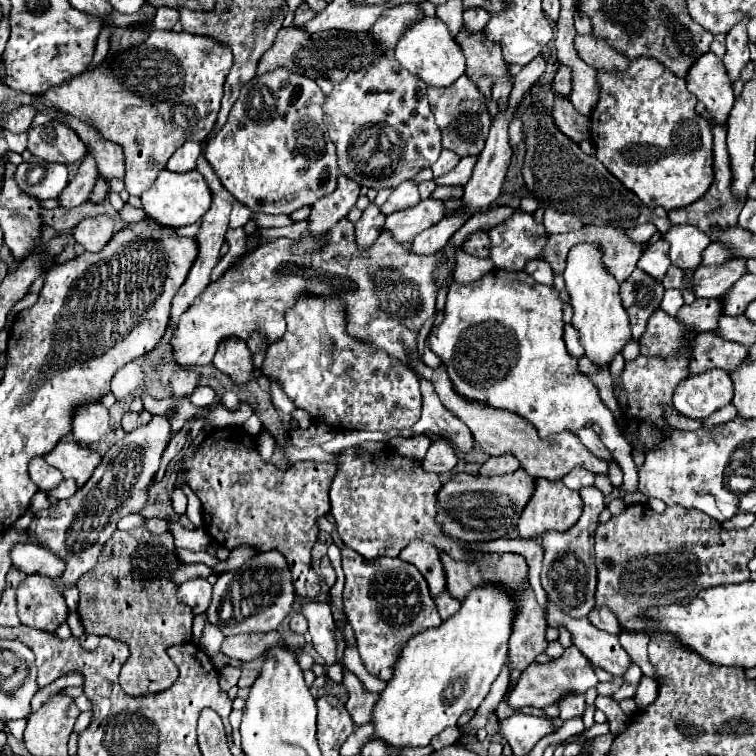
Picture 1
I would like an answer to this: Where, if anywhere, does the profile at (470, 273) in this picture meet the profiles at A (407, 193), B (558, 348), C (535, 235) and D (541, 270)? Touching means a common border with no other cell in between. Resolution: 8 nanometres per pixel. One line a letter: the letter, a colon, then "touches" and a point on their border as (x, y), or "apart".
A: apart
B: touches (475, 280)
C: touches (492, 261)
D: apart

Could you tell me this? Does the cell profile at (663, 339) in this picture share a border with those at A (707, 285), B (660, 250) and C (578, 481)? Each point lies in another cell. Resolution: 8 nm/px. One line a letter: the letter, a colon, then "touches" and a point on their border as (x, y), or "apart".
A: apart
B: apart
C: apart

